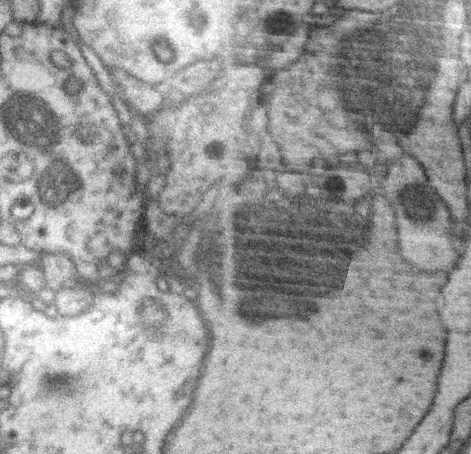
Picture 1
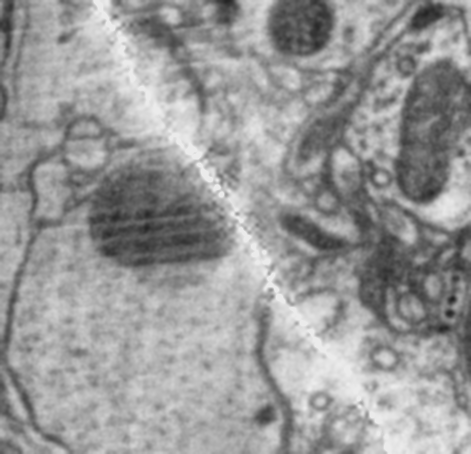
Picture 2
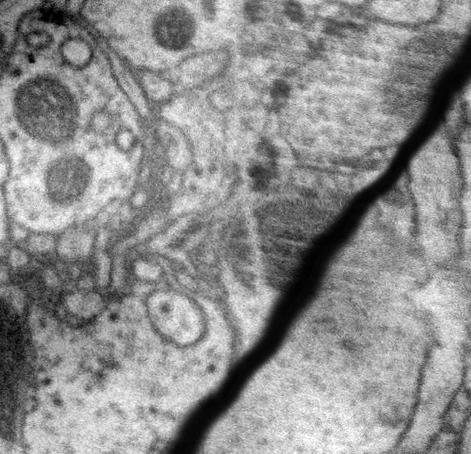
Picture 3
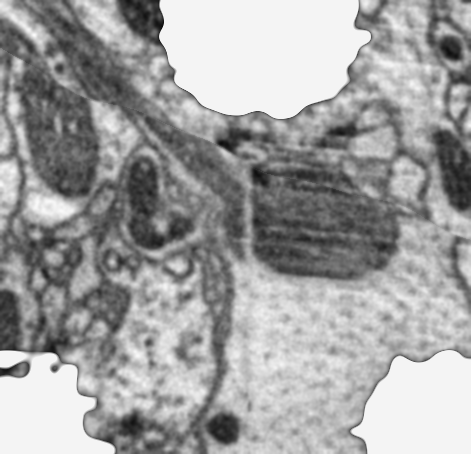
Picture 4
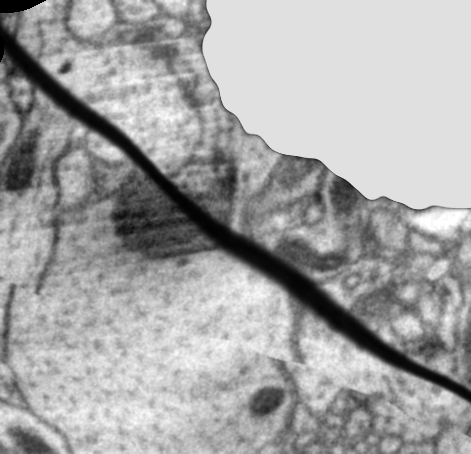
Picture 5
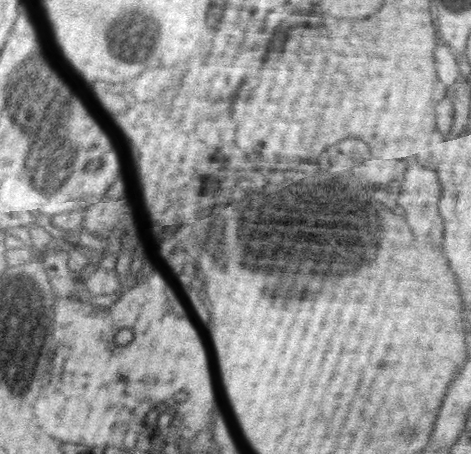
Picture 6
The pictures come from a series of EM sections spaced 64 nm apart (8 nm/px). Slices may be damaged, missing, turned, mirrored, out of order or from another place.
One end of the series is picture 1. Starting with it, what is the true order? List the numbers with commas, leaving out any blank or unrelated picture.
1, 3, 6, 2, 5, 4

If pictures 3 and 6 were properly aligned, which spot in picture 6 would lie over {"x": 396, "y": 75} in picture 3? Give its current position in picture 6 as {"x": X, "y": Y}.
{"x": 342, "y": 67}

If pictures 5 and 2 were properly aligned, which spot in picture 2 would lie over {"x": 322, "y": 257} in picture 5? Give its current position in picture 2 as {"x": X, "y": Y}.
{"x": 332, "y": 236}

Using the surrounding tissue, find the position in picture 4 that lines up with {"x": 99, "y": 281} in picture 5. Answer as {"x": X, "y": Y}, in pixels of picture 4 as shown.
{"x": 409, "y": 296}

